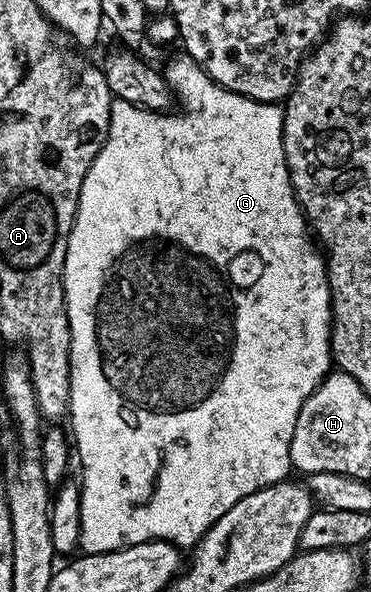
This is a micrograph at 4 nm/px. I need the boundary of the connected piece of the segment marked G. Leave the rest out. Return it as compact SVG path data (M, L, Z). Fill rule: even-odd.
M178 54L178 56L177 56L177 57L175 57L175 58L174 58L174 60L173 60L173 61L171 61L171 62L170 62L170 64L169 64L169 65L167 65L167 66L166 66L166 68L165 68L165 69L164 69L164 68L163 68L163 75L164 75L164 78L165 78L165 81L167 81L167 82L168 82L168 84L169 84L169 86L170 86L170 88L172 88L172 90L173 90L173 95L174 95L174 97L176 97L176 99L177 99L177 100L178 100L178 101L179 101L179 108L180 108L180 104L181 104L181 112L177 112L177 111L178 111L178 110L173 110L173 111L170 111L170 112L169 112L169 113L168 113L168 114L166 114L166 113L164 113L164 112L152 112L152 111L151 111L151 110L147 110L147 109L146 109L146 108L140 108L140 107L139 107L139 106L135 106L135 105L134 105L134 104L132 104L132 103L131 103L131 102L123 102L123 101L122 101L122 100L118 100L118 99L114 99L114 102L113 102L113 105L112 105L112 106L111 106L111 122L110 122L110 123L109 123L109 133L108 133L108 134L107 134L107 138L106 138L106 139L105 139L105 141L104 141L104 142L103 142L103 146L102 146L102 147L101 147L101 149L100 149L100 150L99 150L99 154L98 154L98 155L97 155L97 157L96 157L96 158L95 158L95 162L91 162L91 170L87 170L87 178L86 178L86 179L85 179L85 181L84 181L84 182L83 182L83 186L82 186L82 187L81 187L81 193L80 193L80 194L79 194L79 206L78 206L78 207L77 207L77 217L76 217L76 218L75 218L75 222L74 222L74 223L73 223L73 229L72 229L72 230L71 230L71 234L70 234L70 235L69 235L69 241L68 241L68 242L67 242L67 258L66 258L66 259L65 259L65 275L64 275L64 277L63 277L63 279L64 279L64 282L65 282L65 313L66 313L66 314L67 314L67 318L68 318L68 319L69 319L69 329L70 329L70 330L71 330L71 350L70 350L70 351L69 351L69 357L70 357L70 358L71 358L71 398L70 398L70 399L69 399L69 415L68 415L68 419L69 419L69 420L70 420L70 421L72 421L72 420L73 420L73 430L72 430L72 428L71 428L71 440L72 440L72 443L73 443L73 444L74 444L74 445L75 445L75 456L76 456L76 459L77 459L77 456L78 456L78 458L79 458L79 459L81 459L81 476L80 476L80 475L79 475L79 483L80 483L80 485L81 485L81 529L80 529L80 530L79 530L79 538L80 538L80 539L81 539L81 542L80 542L80 545L79 545L79 548L80 548L80 551L81 551L81 552L82 552L82 553L85 553L85 554L103 554L103 553L104 553L104 552L117 552L117 551L118 551L118 550L120 550L120 549L121 549L121 548L126 548L126 547L127 547L127 546L135 546L135 545L136 545L136 544L142 544L142 543L143 543L143 542L147 542L147 541L148 541L148 540L166 540L166 541L167 541L167 543L168 543L168 544L176 544L176 545L177 545L177 547L178 547L178 548L180 548L180 549L182 549L182 550L189 550L189 549L192 549L192 547L193 547L193 545L194 545L194 544L197 544L197 543L199 543L199 541L201 541L201 539L202 539L202 538L203 538L203 534L204 534L204 533L205 533L205 532L206 532L206 531L207 531L207 530L208 530L208 529L209 529L209 527L210 527L210 526L211 526L211 525L212 525L212 524L214 524L214 523L215 523L215 522L219 522L219 518L223 518L223 514L227 514L227 510L231 510L231 506L235 506L235 502L239 502L239 501L240 501L240 500L242 500L242 499L243 499L243 498L247 498L247 494L251 494L251 493L252 493L252 492L258 492L258 491L259 491L259 490L260 490L260 489L261 489L261 488L266 488L266 487L267 487L267 486L271 486L271 485L272 485L272 484L279 484L279 483L282 483L282 481L284 481L284 480L285 480L285 479L286 479L286 477L288 477L288 476L285 476L285 475L287 475L287 474L288 474L288 472L291 472L291 469L292 469L292 468L293 468L293 463L292 463L292 462L291 462L291 438L292 438L292 437L293 437L293 435L294 435L294 434L295 434L295 422L296 422L296 421L297 421L297 419L298 419L298 418L299 418L299 410L303 410L303 402L307 402L307 398L308 398L308 397L309 397L309 396L310 396L310 395L311 395L311 394L312 394L312 392L314 392L314 390L316 390L316 389L317 389L317 387L318 387L318 386L319 386L319 385L321 385L321 384L322 384L322 383L323 383L323 381L324 381L324 380L325 380L325 378L326 378L326 376L328 376L328 375L329 375L329 373L330 373L330 371L331 371L331 365L332 365L332 364L333 364L333 354L332 354L332 352L330 352L330 351L329 351L329 331L331 331L331 329L332 329L332 328L333 328L333 303L332 303L332 302L331 302L331 298L330 298L330 297L329 297L329 273L328 273L328 272L326 272L326 271L325 271L325 258L324 258L324 255L322 255L322 253L321 253L321 252L320 252L320 251L319 251L319 248L318 248L318 245L317 245L317 244L316 244L316 243L314 243L314 241L313 241L313 240L312 240L312 239L311 239L311 232L310 232L310 229L309 229L309 228L308 228L308 227L307 227L307 221L306 221L306 218L305 218L305 213L304 213L304 212L302 212L302 210L301 210L301 205L300 205L300 204L298 204L298 202L297 202L297 195L296 195L296 194L295 194L295 193L293 193L293 183L292 183L292 182L290 182L290 180L289 180L289 171L288 171L288 170L287 170L287 162L286 162L286 161L285 161L285 155L284 155L284 154L283 154L283 118L284 118L284 117L285 117L285 114L284 114L284 111L283 111L283 108L282 108L282 105L281 105L281 104L280 104L280 103L276 103L276 104L268 104L268 103L267 103L267 102L259 102L259 101L258 101L258 100L252 100L252 99L251 99L251 98L247 98L247 97L246 97L246 96L244 96L244 95L243 95L243 94L235 94L235 93L234 93L234 92L232 92L232 91L231 91L231 90L227 90L227 89L226 89L226 88L224 88L224 87L223 87L223 86L219 86L219 85L218 85L218 84L217 84L217 83L215 83L215 82L214 82L214 81L213 81L213 80L212 80L212 79L211 79L211 78L210 78L210 76L209 76L209 75L207 75L207 74L206 74L206 72L204 72L204 70L203 70L203 69L201 69L201 67L200 67L200 66L199 66L199 65L198 65L198 64L196 64L196 62L195 62L195 61L194 61L194 60L193 60L193 59L192 59L192 58L191 58L191 57L190 57L190 56L187 56L187 55L184 55L184 54Z

